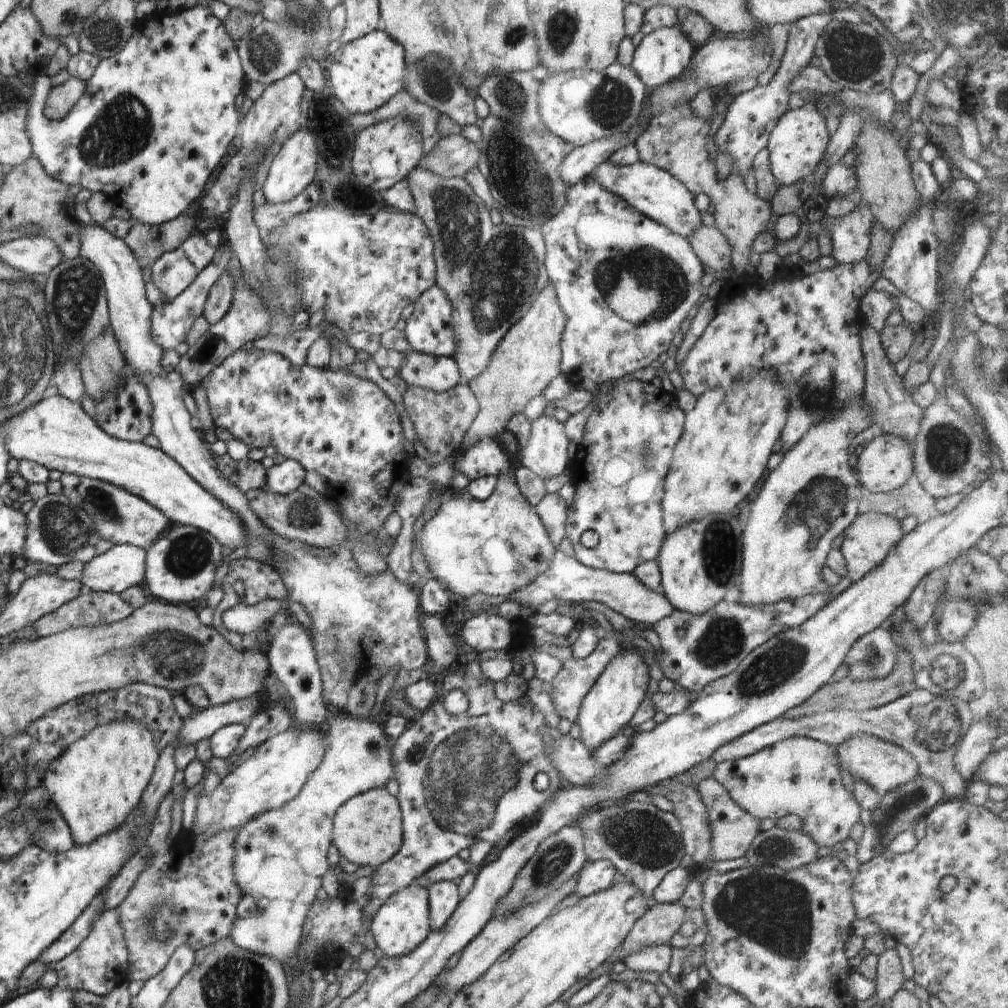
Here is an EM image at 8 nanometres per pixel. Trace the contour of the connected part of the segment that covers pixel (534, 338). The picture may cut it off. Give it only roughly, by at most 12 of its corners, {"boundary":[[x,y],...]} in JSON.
{"boundary":[[548,283],[468,382],[461,449],[497,439],[561,372],[567,318]]}

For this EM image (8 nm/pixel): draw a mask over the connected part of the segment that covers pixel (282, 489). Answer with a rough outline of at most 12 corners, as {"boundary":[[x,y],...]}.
{"boundary":[[285,459],[266,470],[266,488],[290,494],[304,482],[299,462]]}

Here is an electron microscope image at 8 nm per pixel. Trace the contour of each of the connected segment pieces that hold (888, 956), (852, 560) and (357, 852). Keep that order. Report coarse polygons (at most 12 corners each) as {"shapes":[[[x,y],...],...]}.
{"shapes":[[[885,949],[877,962],[875,992],[890,1001],[902,988],[896,949]],[[869,511],[843,532],[855,583],[905,535],[900,520]],[[386,788],[335,812],[343,860],[375,869],[402,846],[398,799]]]}

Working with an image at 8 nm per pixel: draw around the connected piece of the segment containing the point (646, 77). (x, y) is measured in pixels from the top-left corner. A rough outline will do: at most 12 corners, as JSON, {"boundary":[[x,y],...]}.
{"boundary":[[679,26],[642,38],[631,67],[648,88],[677,79],[696,49]]}

